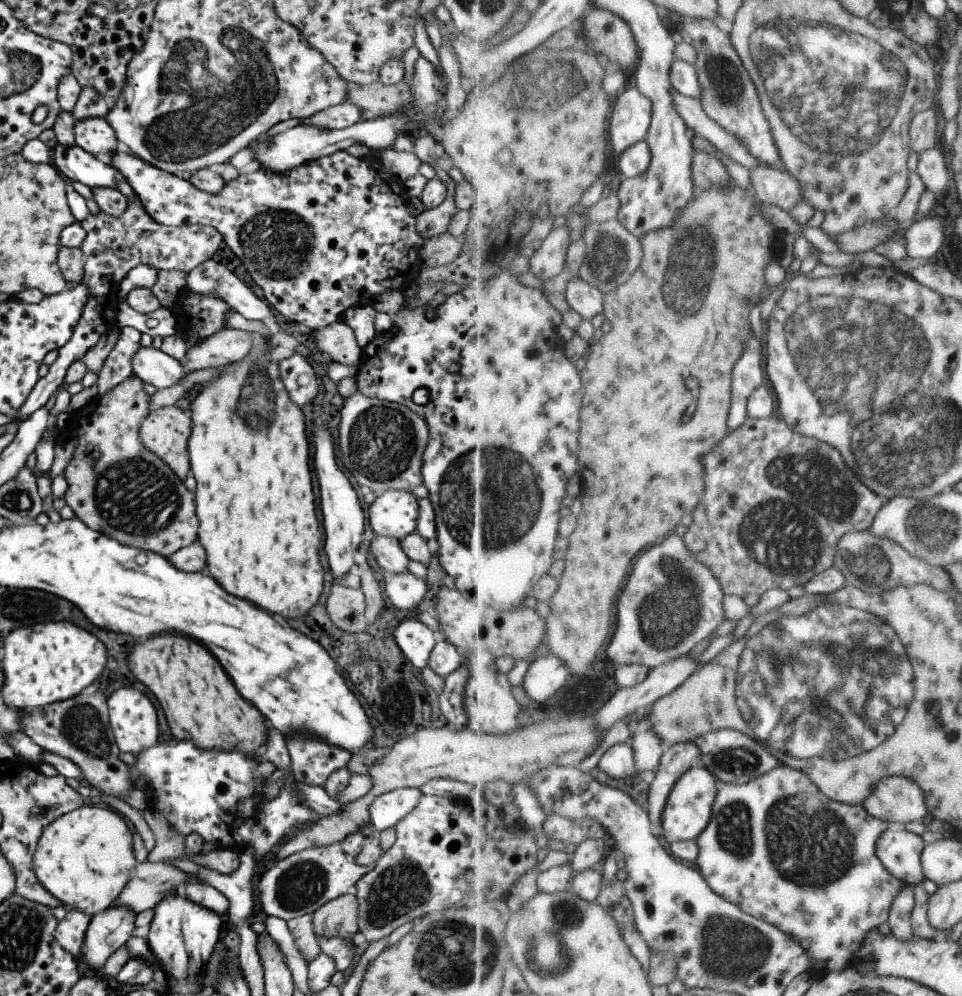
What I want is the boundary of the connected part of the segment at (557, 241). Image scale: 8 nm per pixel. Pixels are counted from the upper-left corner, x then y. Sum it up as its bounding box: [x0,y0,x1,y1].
[529,222,573,281]

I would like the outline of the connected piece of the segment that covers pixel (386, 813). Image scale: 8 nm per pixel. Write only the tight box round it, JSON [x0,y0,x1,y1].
[369,787,422,830]

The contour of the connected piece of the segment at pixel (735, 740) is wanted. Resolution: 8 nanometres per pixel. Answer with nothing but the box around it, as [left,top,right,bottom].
[696,729,780,785]

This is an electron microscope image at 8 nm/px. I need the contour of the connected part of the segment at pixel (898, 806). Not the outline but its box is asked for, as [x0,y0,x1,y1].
[863,775,929,827]

